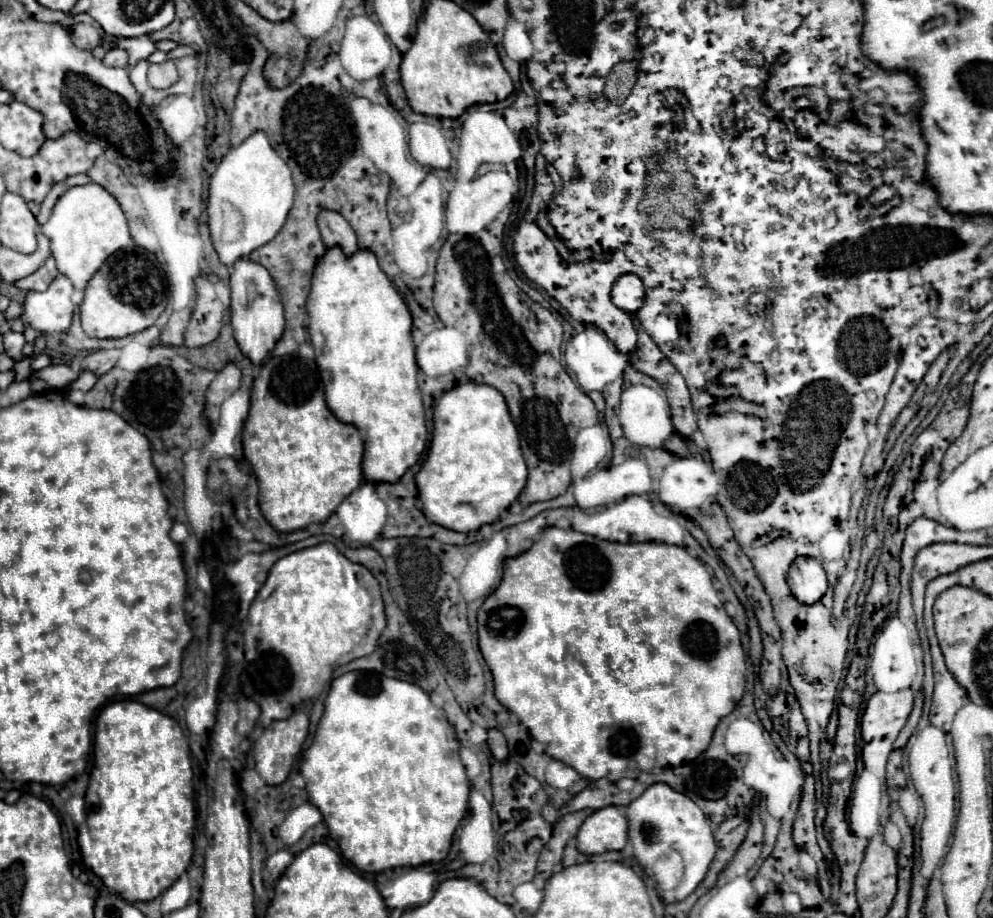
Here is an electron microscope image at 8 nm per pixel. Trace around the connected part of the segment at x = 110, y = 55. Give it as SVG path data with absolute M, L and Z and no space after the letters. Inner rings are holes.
M113 48L113 50L109 50L109 52L105 54L103 62L105 62L107 66L127 68L127 66L129 66L129 54L127 54L127 50L123 50L123 48Z

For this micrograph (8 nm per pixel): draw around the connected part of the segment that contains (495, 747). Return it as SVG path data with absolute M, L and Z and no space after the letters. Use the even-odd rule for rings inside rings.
M489 728L487 734L489 734L487 744L489 744L493 756L495 756L497 760L507 760L507 742L505 742L503 732L501 732L499 728Z

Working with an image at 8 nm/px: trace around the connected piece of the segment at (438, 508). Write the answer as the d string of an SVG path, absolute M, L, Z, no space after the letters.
M477 382L457 384L439 398L433 410L433 422L435 430L429 454L421 464L421 470L415 474L423 514L433 524L451 528L455 532L471 532L479 530L483 524L495 522L499 514L507 510L513 500L517 500L527 482L527 466L521 454L519 434L509 416L503 394L487 384Z

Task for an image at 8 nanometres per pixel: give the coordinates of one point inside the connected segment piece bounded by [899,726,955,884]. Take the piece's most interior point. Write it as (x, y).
(930, 765)

